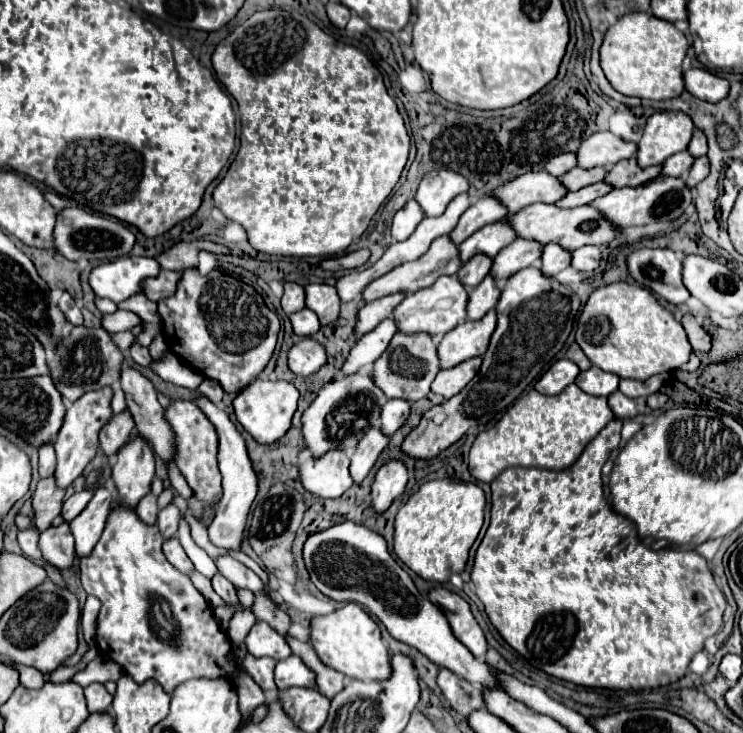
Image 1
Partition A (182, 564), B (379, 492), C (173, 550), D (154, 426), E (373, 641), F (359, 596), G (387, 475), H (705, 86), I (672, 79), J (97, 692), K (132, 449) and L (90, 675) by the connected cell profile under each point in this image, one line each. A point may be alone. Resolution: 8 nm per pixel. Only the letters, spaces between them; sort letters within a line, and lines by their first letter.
A C
B G
D
E
F
H
I
J
K
L

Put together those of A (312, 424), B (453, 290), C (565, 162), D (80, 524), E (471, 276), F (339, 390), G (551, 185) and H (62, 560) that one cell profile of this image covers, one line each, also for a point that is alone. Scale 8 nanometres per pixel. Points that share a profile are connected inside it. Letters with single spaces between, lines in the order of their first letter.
A F
B
C
D
E
G
H

